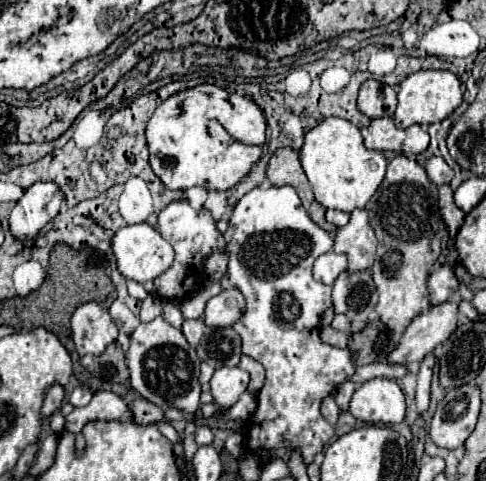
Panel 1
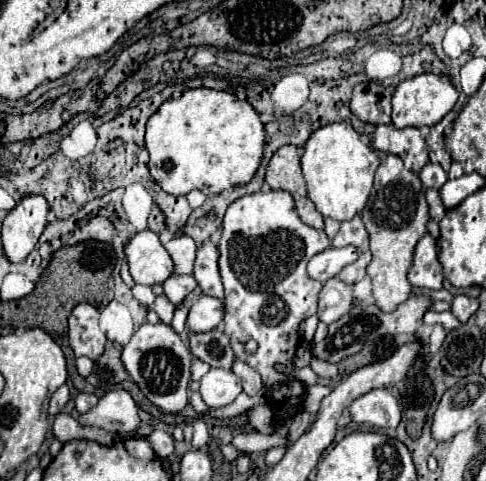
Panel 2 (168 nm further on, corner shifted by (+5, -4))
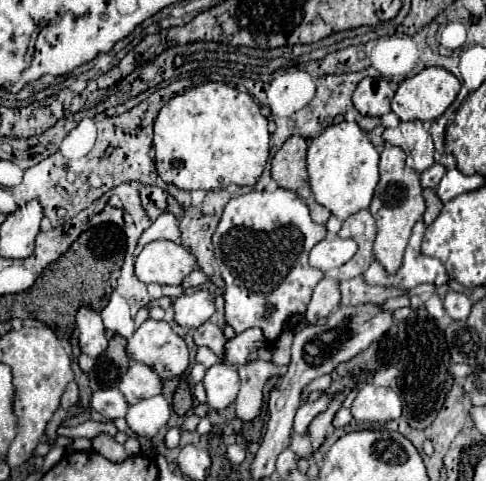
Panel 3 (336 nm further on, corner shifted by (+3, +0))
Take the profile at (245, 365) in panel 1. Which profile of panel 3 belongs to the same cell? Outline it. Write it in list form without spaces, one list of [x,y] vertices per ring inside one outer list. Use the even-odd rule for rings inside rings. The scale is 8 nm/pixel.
[[[257,360],[245,366],[239,366],[239,376],[241,376],[241,390],[235,400],[235,410],[237,416],[245,422],[253,420],[259,416],[261,406],[263,406],[263,388],[273,376],[283,376],[287,372],[288,366],[277,366],[271,360]]]

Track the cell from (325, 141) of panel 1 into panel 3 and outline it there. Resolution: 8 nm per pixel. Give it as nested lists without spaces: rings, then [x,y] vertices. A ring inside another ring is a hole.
[[[341,122],[311,140],[307,150],[307,172],[315,200],[329,208],[341,222],[351,214],[369,208],[379,182],[379,152],[355,122]]]

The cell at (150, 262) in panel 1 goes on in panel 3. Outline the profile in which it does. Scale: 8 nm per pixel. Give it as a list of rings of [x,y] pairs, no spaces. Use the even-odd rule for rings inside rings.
[[[155,240],[135,258],[135,274],[145,284],[181,284],[195,264],[197,258],[187,246],[169,240]]]

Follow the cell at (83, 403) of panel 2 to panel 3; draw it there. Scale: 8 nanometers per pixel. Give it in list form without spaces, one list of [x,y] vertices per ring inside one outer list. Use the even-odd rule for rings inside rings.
[[[107,388],[107,390],[97,390],[91,398],[91,408],[97,410],[101,416],[115,420],[127,414],[127,400],[119,392],[119,388]]]

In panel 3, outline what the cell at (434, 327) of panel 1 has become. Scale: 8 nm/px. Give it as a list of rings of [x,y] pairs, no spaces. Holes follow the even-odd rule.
[[[343,392],[339,394],[337,400],[331,402],[331,408],[329,408],[327,412],[319,414],[319,416],[311,422],[311,426],[309,426],[309,436],[311,436],[311,440],[313,440],[313,450],[317,450],[317,448],[321,446],[321,442],[325,440],[327,430],[331,428],[331,420],[333,420],[333,416],[335,416],[335,412],[337,412],[337,408],[339,408],[341,402],[343,402]]]

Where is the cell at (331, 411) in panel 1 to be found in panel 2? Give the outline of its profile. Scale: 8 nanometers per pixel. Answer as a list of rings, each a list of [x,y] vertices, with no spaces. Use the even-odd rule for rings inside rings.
[[[309,386],[305,392],[303,392],[303,408],[309,412],[309,414],[317,414],[319,406],[321,406],[321,400],[325,396],[331,394],[331,388],[327,386]]]

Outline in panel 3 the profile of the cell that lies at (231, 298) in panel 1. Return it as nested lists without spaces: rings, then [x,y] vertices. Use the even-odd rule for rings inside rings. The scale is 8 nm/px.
[[[195,290],[173,300],[173,320],[185,328],[197,328],[207,322],[215,312],[213,294],[207,290]]]

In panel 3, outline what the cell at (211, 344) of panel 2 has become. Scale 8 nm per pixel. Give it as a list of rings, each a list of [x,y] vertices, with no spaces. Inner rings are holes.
[[[203,322],[199,328],[193,330],[193,340],[197,346],[207,346],[211,348],[219,358],[223,356],[223,344],[225,344],[225,336],[223,330],[213,324],[213,322]]]

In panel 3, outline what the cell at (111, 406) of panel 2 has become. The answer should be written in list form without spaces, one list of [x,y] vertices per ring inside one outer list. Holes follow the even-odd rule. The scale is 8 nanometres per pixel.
[[[131,362],[129,372],[119,382],[119,390],[125,394],[129,404],[133,404],[139,398],[151,398],[161,394],[161,388],[163,380],[155,372],[155,368],[139,362]]]

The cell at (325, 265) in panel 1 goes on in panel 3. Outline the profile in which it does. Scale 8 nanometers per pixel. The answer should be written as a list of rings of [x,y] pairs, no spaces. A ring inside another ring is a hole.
[[[325,238],[319,244],[313,246],[309,254],[309,264],[319,268],[321,272],[327,272],[331,268],[343,266],[351,256],[357,252],[357,244],[351,238]]]

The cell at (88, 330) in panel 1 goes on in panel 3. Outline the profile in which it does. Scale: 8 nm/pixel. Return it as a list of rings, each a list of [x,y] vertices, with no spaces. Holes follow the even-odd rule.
[[[81,308],[77,312],[77,330],[79,330],[79,346],[91,358],[97,358],[107,350],[105,328],[101,316],[91,308]]]

